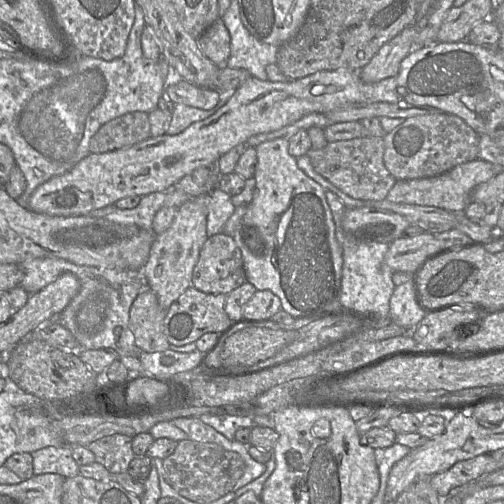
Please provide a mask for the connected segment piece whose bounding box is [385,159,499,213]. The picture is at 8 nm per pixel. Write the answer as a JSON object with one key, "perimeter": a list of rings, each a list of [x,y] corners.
{"perimeter":[[[476,159],[459,164],[439,176],[397,180],[385,199],[393,203],[430,206],[454,213],[464,213],[465,208],[471,202],[470,195],[474,188],[492,179],[498,171],[492,163]]]}

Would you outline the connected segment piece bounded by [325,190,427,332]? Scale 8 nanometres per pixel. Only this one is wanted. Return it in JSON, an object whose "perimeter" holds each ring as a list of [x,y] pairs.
{"perimeter":[[[325,191],[336,227],[336,238],[342,248],[343,267],[339,301],[342,307],[370,313],[377,325],[393,322],[406,332],[412,332],[427,311],[421,306],[413,278],[399,286],[392,280],[393,272],[385,264],[384,257],[390,244],[379,242],[360,243],[349,237],[342,228],[342,216],[346,210],[341,200],[331,191]]]}

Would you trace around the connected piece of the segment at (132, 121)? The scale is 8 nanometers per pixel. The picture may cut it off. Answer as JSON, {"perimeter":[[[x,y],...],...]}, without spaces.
{"perimeter":[[[135,111],[102,125],[92,136],[89,154],[127,148],[150,138],[148,113]]]}

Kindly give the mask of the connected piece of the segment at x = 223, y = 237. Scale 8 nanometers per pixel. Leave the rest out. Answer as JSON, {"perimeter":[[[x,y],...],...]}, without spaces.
{"perimeter":[[[225,233],[210,236],[201,248],[192,286],[211,294],[228,294],[246,282],[242,252]]]}

